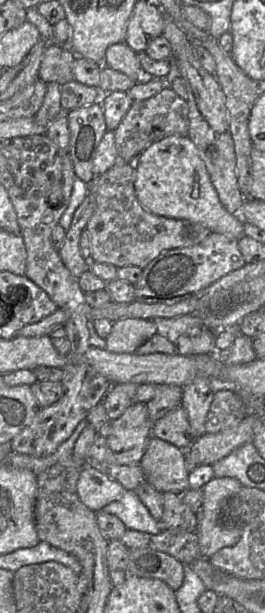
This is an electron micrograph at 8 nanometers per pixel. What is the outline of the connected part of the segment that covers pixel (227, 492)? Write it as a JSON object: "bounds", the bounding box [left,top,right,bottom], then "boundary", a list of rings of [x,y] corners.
{"bounds":[196,477,242,559],"boundary":[[[214,477],[203,486],[203,502],[196,513],[196,533],[204,558],[209,559],[220,549],[234,546],[241,539],[241,528],[224,524],[220,518],[226,503],[242,488],[241,482],[231,477]]]}

